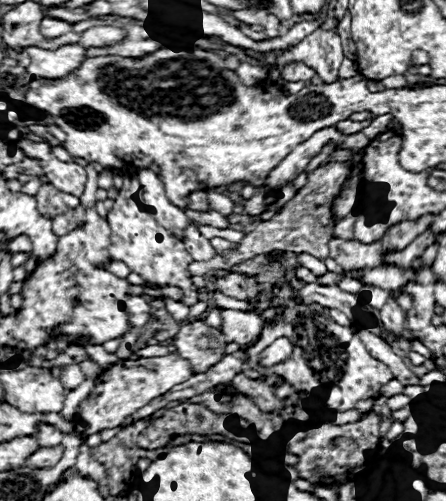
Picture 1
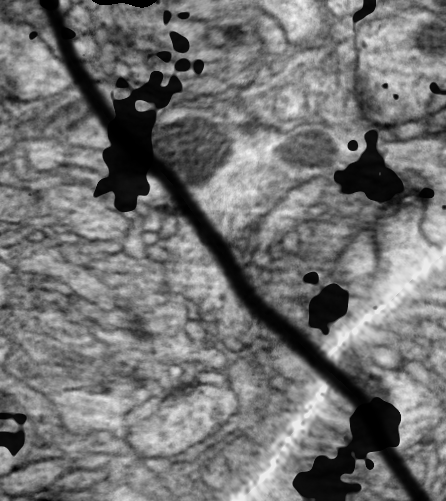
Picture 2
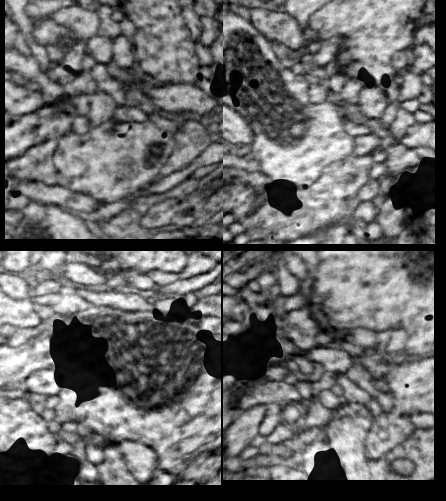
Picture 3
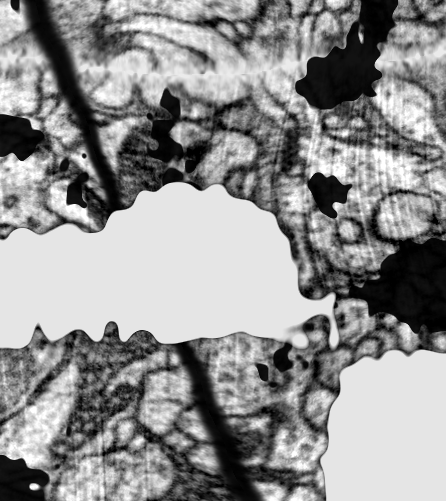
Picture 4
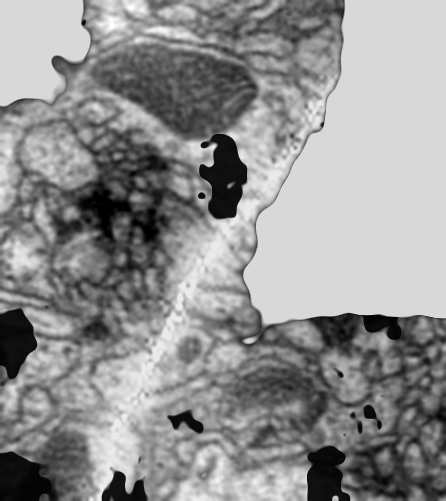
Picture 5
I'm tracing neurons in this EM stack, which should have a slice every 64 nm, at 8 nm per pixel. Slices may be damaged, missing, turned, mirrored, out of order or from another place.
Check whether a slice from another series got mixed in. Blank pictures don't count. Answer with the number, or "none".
4

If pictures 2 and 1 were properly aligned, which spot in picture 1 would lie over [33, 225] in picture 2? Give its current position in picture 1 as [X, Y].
[9, 172]

